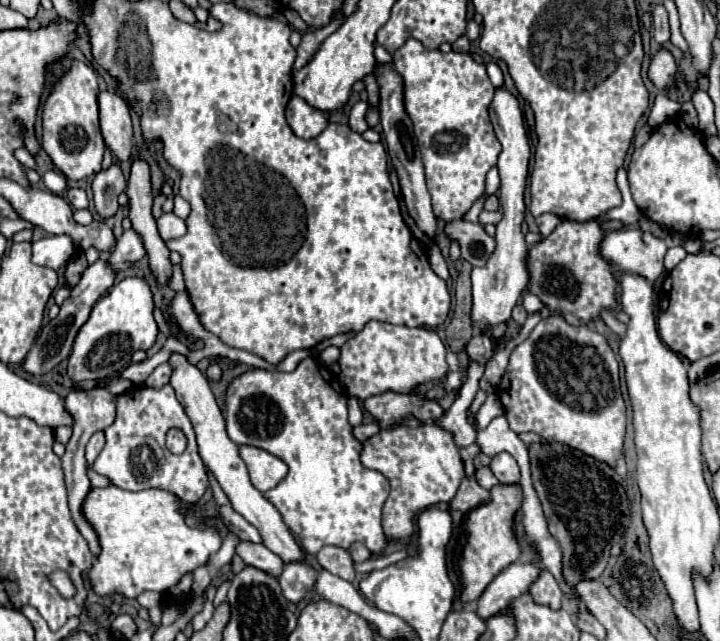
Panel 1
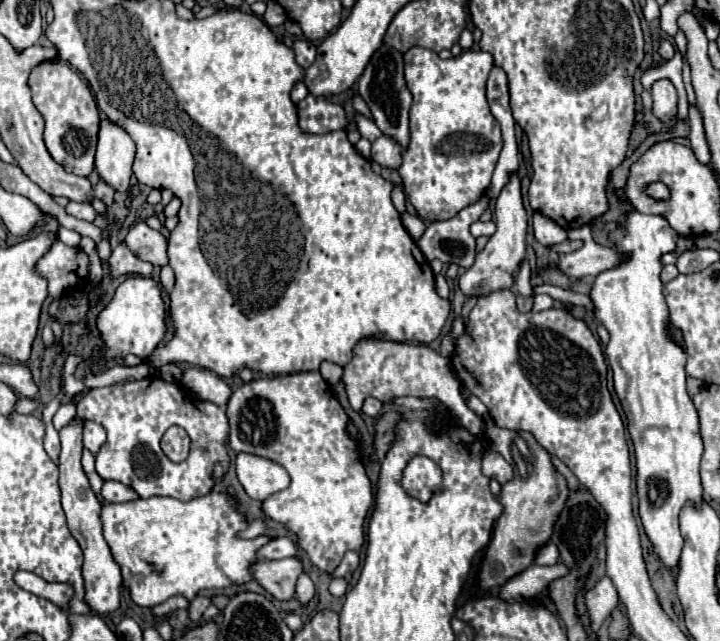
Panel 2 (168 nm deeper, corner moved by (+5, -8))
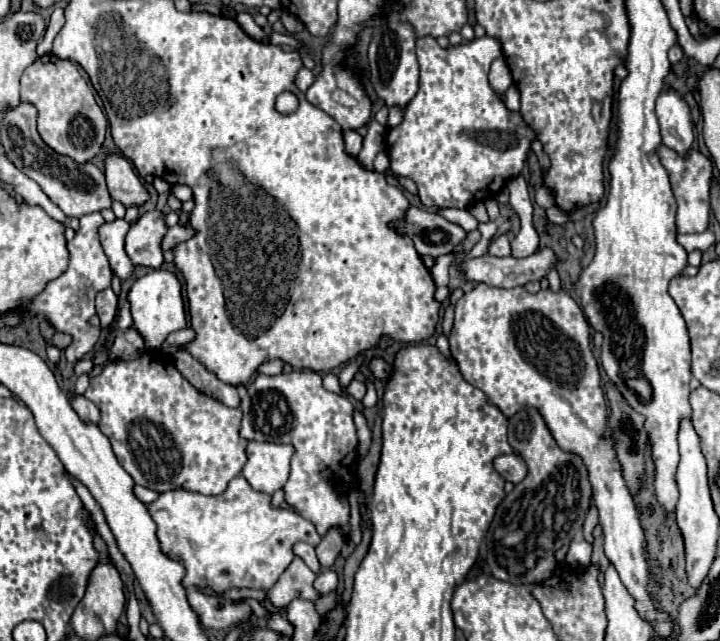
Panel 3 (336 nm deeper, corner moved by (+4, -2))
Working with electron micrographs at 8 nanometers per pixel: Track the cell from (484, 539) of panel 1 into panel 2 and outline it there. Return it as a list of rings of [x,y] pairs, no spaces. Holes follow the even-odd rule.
[[[492,425],[486,431],[486,439],[492,451],[498,451],[508,463],[512,463],[514,479],[504,483],[498,495],[498,501],[504,509],[494,525],[492,539],[486,547],[484,561],[480,567],[482,591],[504,585],[510,577],[522,573],[528,565],[532,565],[536,549],[548,543],[554,521],[558,519],[568,493],[564,477],[554,469],[546,449],[542,449],[530,433],[508,431]]]

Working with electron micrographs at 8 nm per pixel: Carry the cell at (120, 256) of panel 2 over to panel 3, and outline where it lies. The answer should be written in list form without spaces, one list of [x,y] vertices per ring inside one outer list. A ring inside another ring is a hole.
[[[153,209],[141,219],[131,225],[127,233],[127,255],[135,265],[143,267],[153,267],[159,269],[163,265],[163,251],[161,251],[161,241],[167,233],[167,223],[165,223],[165,213]]]

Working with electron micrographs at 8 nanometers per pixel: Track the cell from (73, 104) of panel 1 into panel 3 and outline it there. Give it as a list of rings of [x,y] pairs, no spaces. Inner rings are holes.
[[[55,55],[39,57],[21,75],[21,101],[31,103],[37,109],[37,131],[41,139],[59,155],[67,155],[77,163],[87,163],[101,153],[107,119],[97,107],[87,81],[71,61]]]

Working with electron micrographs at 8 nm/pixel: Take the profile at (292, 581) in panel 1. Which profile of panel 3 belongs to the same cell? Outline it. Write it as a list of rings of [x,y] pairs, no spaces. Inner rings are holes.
[[[323,571],[317,575],[315,579],[315,589],[321,593],[321,595],[327,595],[331,591],[337,589],[337,573],[335,571]]]

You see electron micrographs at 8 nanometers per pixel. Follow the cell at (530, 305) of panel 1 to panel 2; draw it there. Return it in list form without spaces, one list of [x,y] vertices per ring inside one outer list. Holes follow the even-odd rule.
[[[528,261],[522,263],[522,269],[518,273],[518,281],[516,281],[516,287],[514,291],[522,297],[534,297],[534,291],[532,291],[532,283],[530,283],[530,265]]]

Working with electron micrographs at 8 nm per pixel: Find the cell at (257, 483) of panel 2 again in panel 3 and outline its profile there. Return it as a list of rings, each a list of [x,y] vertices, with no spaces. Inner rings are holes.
[[[249,441],[247,445],[249,459],[241,473],[255,491],[271,495],[287,483],[293,453],[295,453],[293,445]]]

